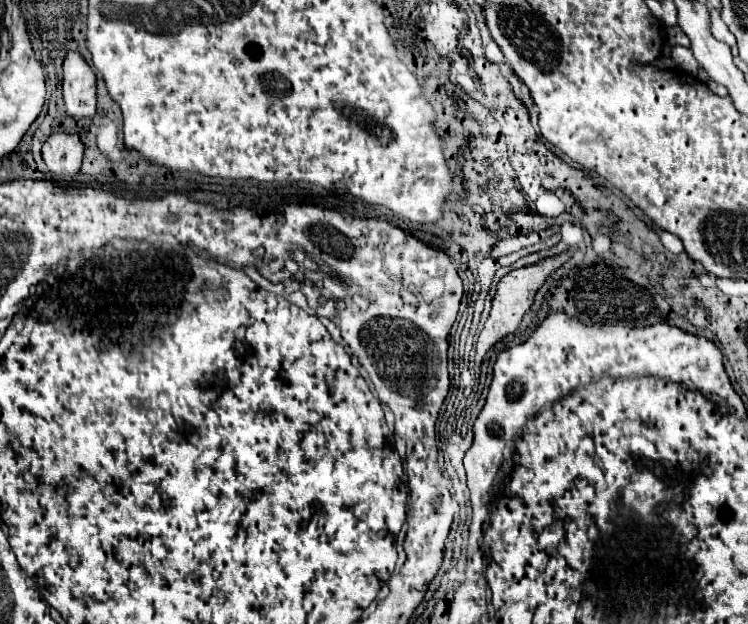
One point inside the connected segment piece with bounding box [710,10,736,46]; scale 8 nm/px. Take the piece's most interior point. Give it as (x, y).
(719, 28)

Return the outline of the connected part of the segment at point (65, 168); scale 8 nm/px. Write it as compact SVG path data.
M56 132L42 146L42 158L48 166L48 172L56 180L72 180L82 162L84 144L76 134Z

